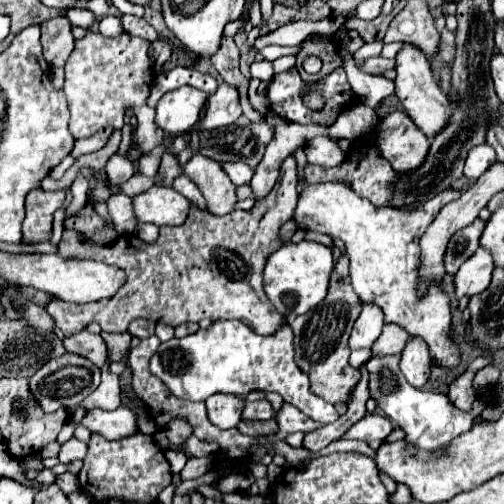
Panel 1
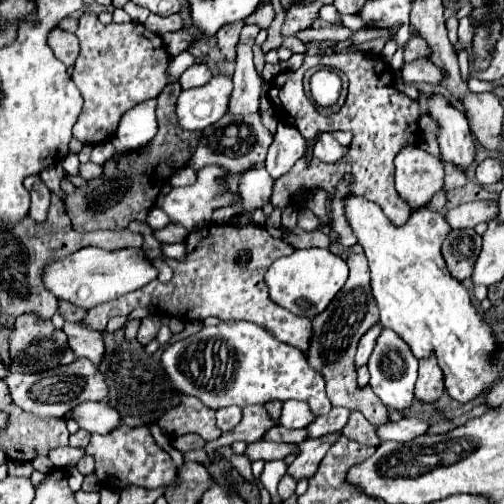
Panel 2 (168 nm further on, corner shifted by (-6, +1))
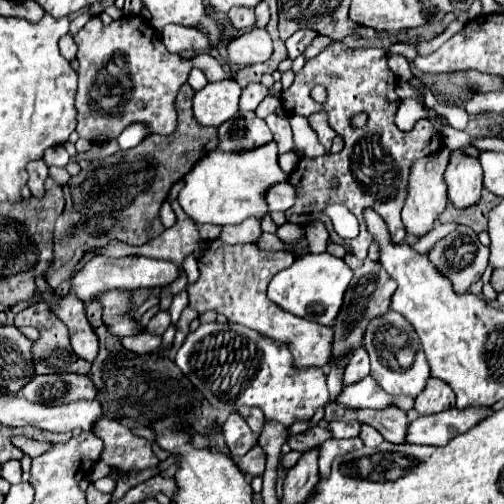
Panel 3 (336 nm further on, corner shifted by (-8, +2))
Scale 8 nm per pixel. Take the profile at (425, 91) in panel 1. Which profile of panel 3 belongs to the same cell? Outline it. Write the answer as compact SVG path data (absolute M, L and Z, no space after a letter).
M454 150L446 168L444 180L448 184L448 198L456 208L468 208L478 204L482 196L482 168L476 158Z

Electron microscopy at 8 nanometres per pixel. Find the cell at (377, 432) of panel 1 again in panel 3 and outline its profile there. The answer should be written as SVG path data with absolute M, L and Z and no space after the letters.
M484 408L476 410L446 410L434 416L420 416L408 426L408 442L410 444L426 444L426 446L446 446L454 436L464 434L472 426L476 426L486 416Z

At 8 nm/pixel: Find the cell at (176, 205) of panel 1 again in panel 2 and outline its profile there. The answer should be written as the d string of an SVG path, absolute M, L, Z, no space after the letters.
M210 165L208 169L200 169L198 171L198 181L190 187L172 187L170 193L160 195L156 199L156 207L160 207L172 223L178 223L182 227L186 227L188 231L196 231L200 227L206 227L206 223L210 223L212 219L212 211L218 207L226 207L232 203L232 197L238 195L238 179L230 179L228 177L228 189L218 185L216 179L218 177L228 177L228 173L216 165Z

